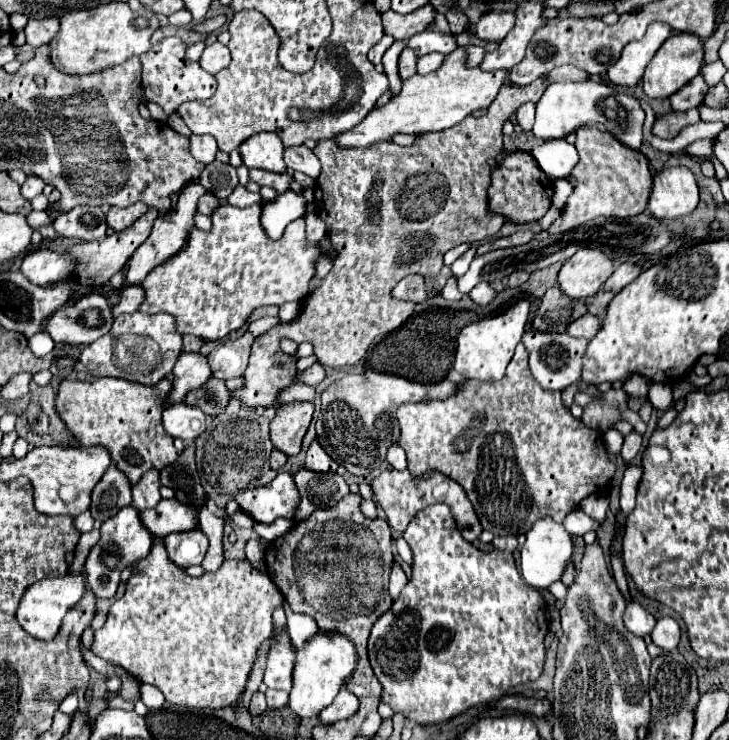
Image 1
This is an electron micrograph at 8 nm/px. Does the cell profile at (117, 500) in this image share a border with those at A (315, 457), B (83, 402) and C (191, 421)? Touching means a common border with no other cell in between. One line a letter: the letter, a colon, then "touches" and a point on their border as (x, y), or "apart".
A: apart
B: touches (123, 472)
C: apart

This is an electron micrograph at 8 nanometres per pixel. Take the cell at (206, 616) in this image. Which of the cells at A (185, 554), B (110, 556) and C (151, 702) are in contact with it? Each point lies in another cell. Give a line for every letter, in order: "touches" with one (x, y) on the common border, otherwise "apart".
A: touches (170, 558)
B: touches (146, 556)
C: touches (156, 687)

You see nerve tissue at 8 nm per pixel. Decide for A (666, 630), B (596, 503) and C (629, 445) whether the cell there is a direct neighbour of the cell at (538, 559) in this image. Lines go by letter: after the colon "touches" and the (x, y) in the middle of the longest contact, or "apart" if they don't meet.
A: apart
B: apart
C: apart

